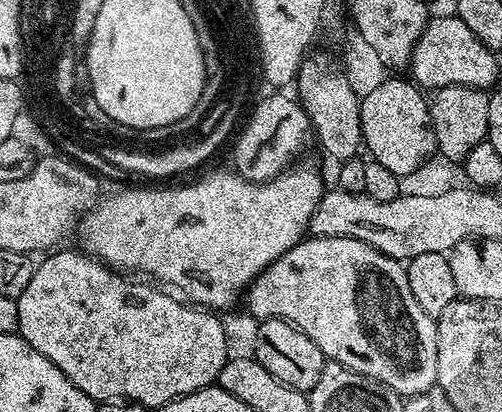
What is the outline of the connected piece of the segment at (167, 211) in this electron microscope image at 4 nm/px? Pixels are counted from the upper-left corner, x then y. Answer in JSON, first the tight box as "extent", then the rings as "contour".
{"extent":[78,163,325,310],"contour":[[[292,163],[290,167],[274,176],[271,180],[247,180],[240,176],[234,170],[228,172],[211,172],[208,176],[203,176],[200,180],[195,180],[192,184],[183,184],[180,188],[123,188],[120,192],[115,192],[112,196],[107,196],[98,201],[92,207],[91,211],[83,217],[78,225],[79,232],[78,247],[82,249],[86,255],[95,257],[100,264],[114,270],[119,274],[135,274],[131,272],[140,272],[140,277],[150,278],[152,281],[164,280],[167,284],[172,284],[175,288],[180,288],[184,292],[182,295],[188,301],[194,302],[196,305],[202,306],[207,310],[220,310],[219,308],[231,308],[235,303],[240,303],[241,297],[250,288],[251,284],[261,273],[267,271],[273,261],[289,251],[294,244],[299,243],[308,235],[311,227],[311,219],[317,210],[317,206],[321,202],[325,191],[323,180],[319,177],[319,172],[315,168],[310,168],[307,164]]]}

